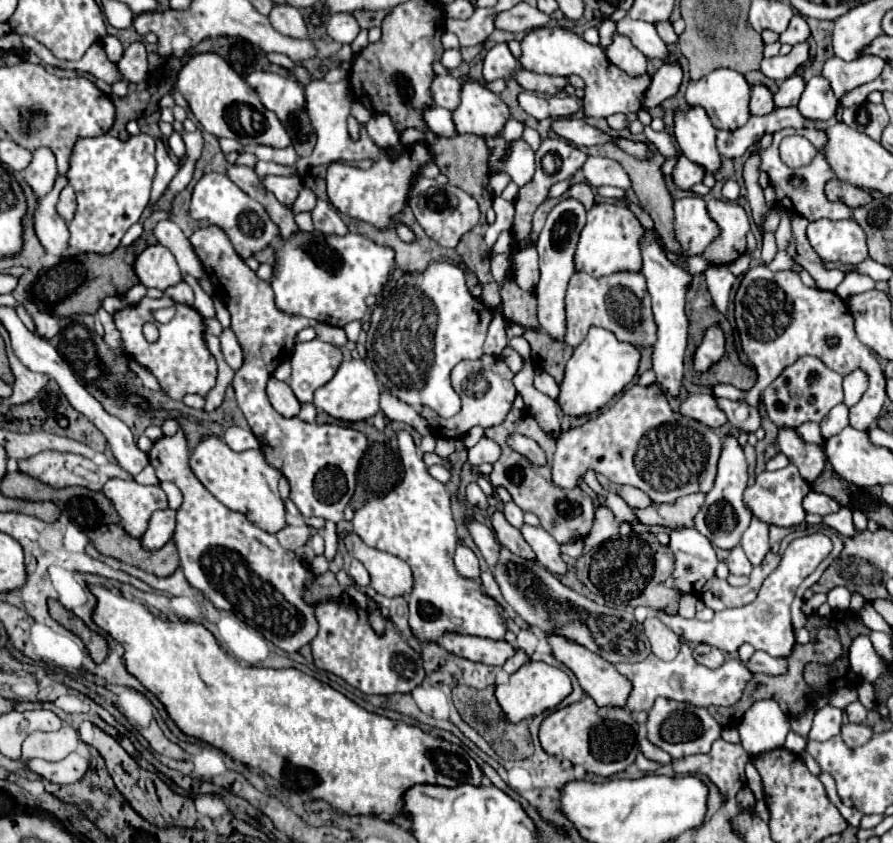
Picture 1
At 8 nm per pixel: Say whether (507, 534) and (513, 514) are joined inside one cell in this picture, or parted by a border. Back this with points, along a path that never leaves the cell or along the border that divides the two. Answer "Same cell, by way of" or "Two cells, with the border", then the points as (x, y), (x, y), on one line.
Two cells, with the border (500, 508), (503, 512), (503, 515), (505, 516), (505, 519), (511, 525), (513, 525), (513, 527), (516, 527), (517, 529), (521, 530)

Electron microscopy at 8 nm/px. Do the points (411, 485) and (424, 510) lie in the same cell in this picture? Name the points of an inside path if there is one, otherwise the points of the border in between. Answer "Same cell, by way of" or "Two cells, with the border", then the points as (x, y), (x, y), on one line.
Same cell, by way of (419, 498)

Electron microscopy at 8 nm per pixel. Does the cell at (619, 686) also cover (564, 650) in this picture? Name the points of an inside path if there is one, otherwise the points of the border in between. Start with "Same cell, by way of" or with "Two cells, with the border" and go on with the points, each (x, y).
Same cell, by way of (591, 670)

